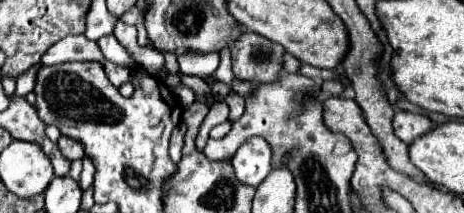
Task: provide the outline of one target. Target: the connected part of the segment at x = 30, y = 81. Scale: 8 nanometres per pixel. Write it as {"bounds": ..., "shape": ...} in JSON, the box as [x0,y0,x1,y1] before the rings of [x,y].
{"bounds":[16,63,42,95],"shape":[[[36,63],[30,71],[26,71],[26,73],[22,73],[22,75],[18,77],[16,93],[26,95],[26,93],[30,93],[30,91],[34,89],[34,79],[36,79],[36,73],[38,73],[38,69],[40,69],[40,67],[42,67],[42,63]]]}

